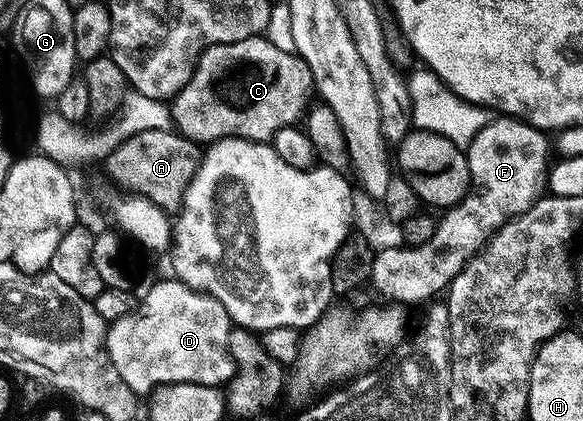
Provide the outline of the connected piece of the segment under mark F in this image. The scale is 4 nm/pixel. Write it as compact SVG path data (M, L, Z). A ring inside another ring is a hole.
M495 116L492 117L491 121L485 124L485 128L481 128L481 132L477 132L477 136L473 136L473 140L469 145L465 147L465 153L467 155L467 163L469 164L469 176L471 177L471 188L467 191L467 195L459 201L455 206L444 209L442 211L443 219L435 226L435 231L424 240L420 246L408 245L406 248L403 246L389 248L388 251L381 251L376 253L375 259L373 260L373 272L371 273L370 285L373 287L376 282L379 282L378 291L385 294L386 292L401 304L408 304L407 302L425 302L428 303L434 294L442 295L444 291L451 285L451 281L454 280L457 275L463 271L465 264L469 261L474 254L479 253L480 250L486 246L487 242L491 237L498 232L499 229L504 226L507 222L511 221L518 214L523 214L537 199L544 197L545 187L549 182L549 161L547 162L547 146L549 150L549 138L544 131L539 130L536 126L531 126L528 122L523 122L520 118L513 118L510 116Z

